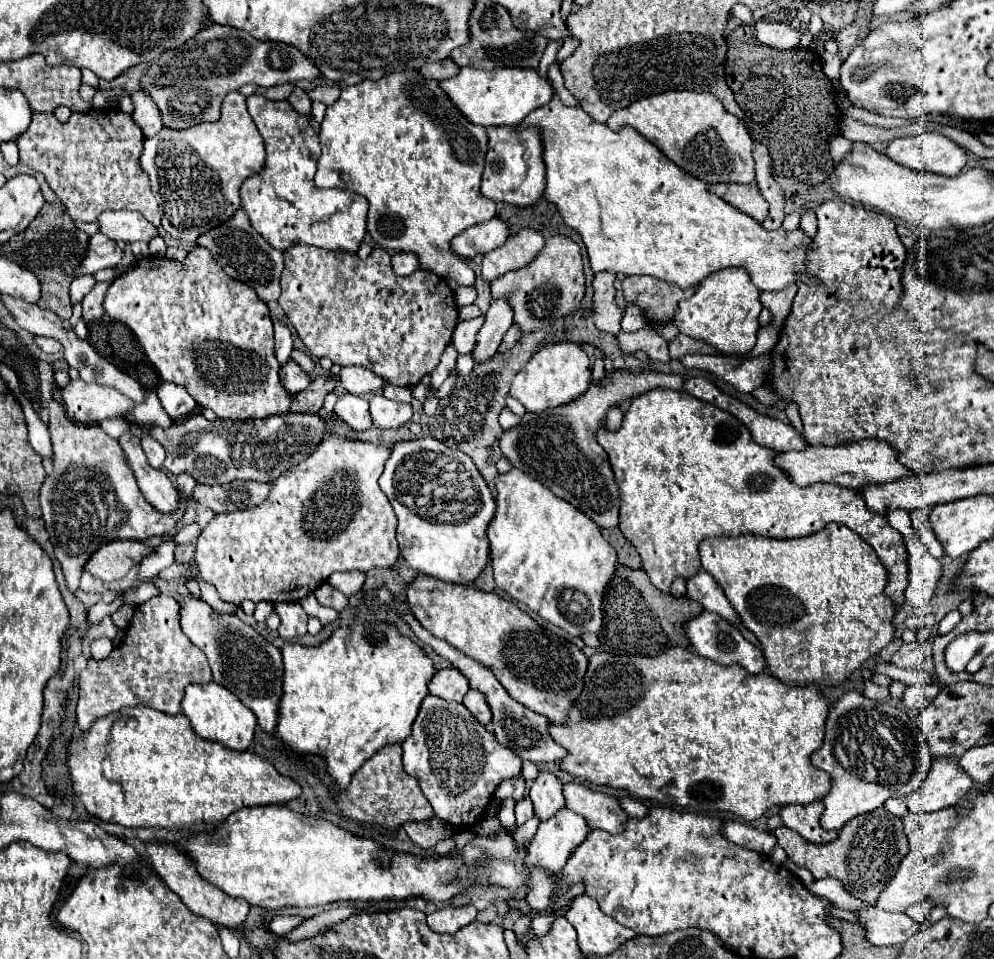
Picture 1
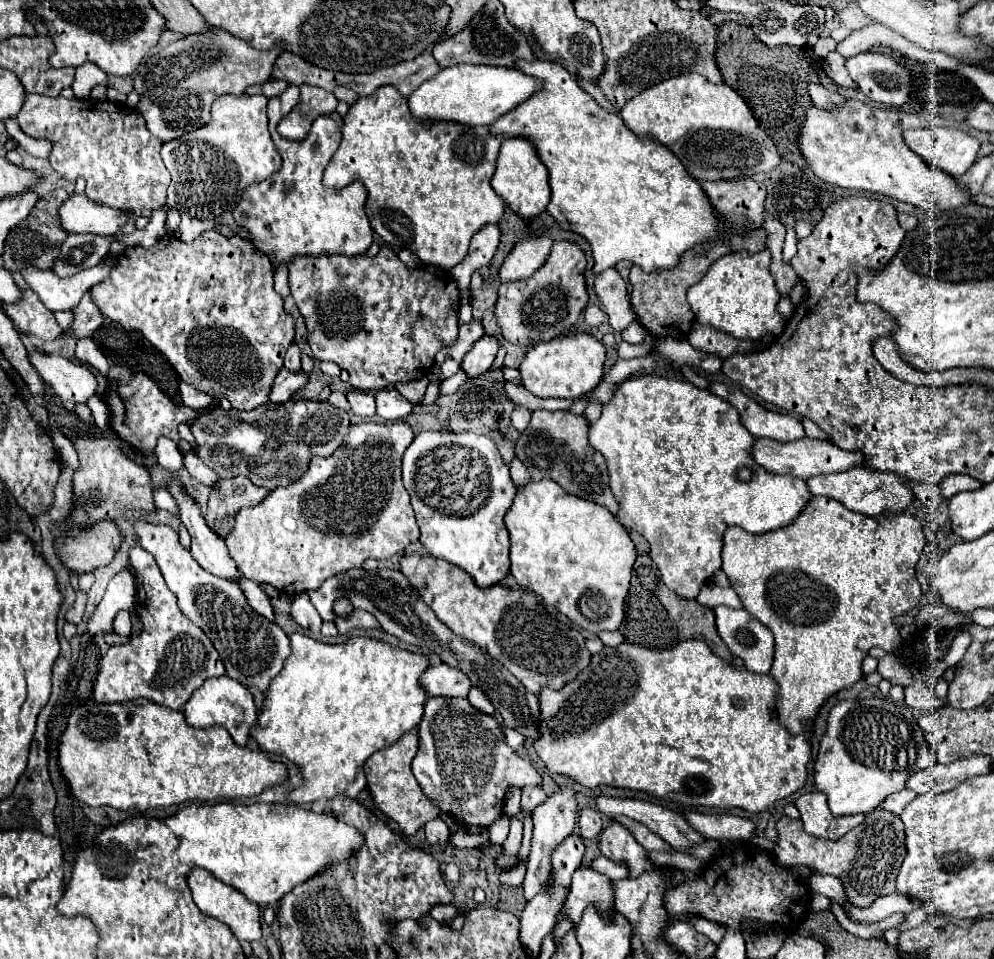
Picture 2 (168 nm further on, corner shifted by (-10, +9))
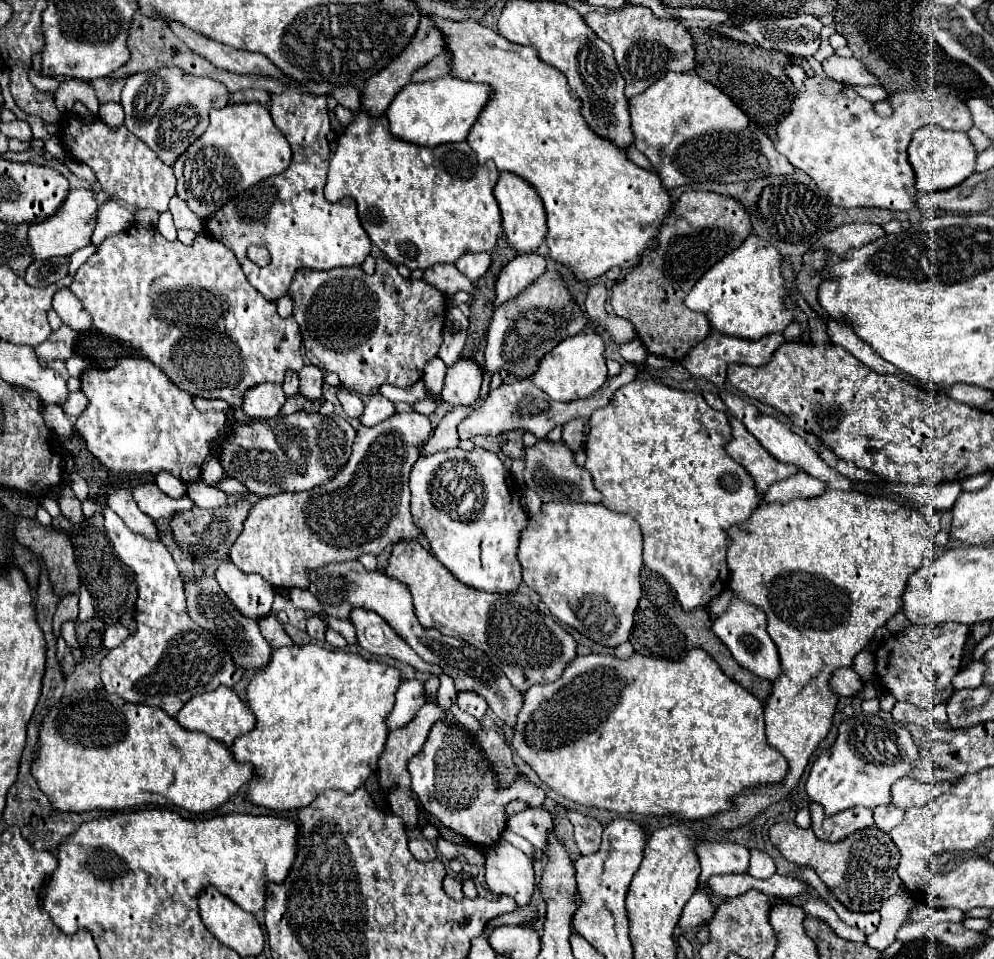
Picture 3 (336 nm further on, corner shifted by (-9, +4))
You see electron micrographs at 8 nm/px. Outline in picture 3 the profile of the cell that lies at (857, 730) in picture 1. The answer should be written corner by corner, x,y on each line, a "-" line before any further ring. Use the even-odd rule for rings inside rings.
857,715
857,717
851,717
841,723
835,743
815,759
811,773
807,777
807,783
805,783
805,789
807,789
807,795
811,797
811,801
823,805
827,815
835,815
835,813
845,811
855,805
875,809
879,805
891,803
891,785
897,779
911,773
911,761
915,757
919,757
917,745
913,743
909,731
903,725
899,725
891,719
881,719
879,715

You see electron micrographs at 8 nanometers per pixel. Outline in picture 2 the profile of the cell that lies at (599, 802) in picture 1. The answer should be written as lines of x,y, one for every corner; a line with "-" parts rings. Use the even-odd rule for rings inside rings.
596,796
596,810
608,818
618,818
618,816
628,816
640,824
644,824
650,832
658,834
666,842
670,842
676,850
686,850
692,844
704,842
704,838
694,832
688,822
658,804
640,800
640,798
612,798
612,796

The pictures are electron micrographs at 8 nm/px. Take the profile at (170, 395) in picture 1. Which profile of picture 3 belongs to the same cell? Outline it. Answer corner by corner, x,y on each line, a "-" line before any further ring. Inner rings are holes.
195,397
193,403
199,411
225,411
225,409
229,411
227,401
221,401
221,399
199,399
199,397

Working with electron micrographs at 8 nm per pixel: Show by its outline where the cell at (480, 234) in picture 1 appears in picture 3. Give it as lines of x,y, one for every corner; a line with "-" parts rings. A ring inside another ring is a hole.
465,253
455,263
455,267
471,281
479,279
489,269
489,265
491,265
491,253

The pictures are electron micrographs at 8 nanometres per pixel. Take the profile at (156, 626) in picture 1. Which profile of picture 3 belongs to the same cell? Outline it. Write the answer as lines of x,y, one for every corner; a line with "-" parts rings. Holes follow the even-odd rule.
109,507
103,509
105,517
105,531
113,543
113,549
117,557
135,571
137,575
137,589
139,589
139,599
135,605
135,621
137,621
137,633
131,635
127,641
123,641
119,647
111,649
107,657
101,661
101,679
105,685
107,693
115,693
131,703
143,703
151,707
163,709
167,715
175,717
179,709
193,697
205,691
215,691
217,687
233,687
235,683
241,681
245,669
237,667
231,661
231,653
225,653
219,645
213,641
213,633
207,633
187,613
187,603
185,603
185,591
183,591
183,581
179,577
179,569
171,557
171,553
165,549
161,541
145,541
143,535
131,533
123,519
113,513

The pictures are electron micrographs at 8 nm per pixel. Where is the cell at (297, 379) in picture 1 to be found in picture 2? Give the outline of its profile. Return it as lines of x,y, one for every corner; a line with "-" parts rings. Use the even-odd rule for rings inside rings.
282,368
282,372
278,372
276,382
274,382
274,386
272,386
270,400
272,400
272,402
286,402
286,400
290,400
290,396
292,396
298,388
302,388
306,382
308,382
308,376
304,374
304,370
290,372
290,370

